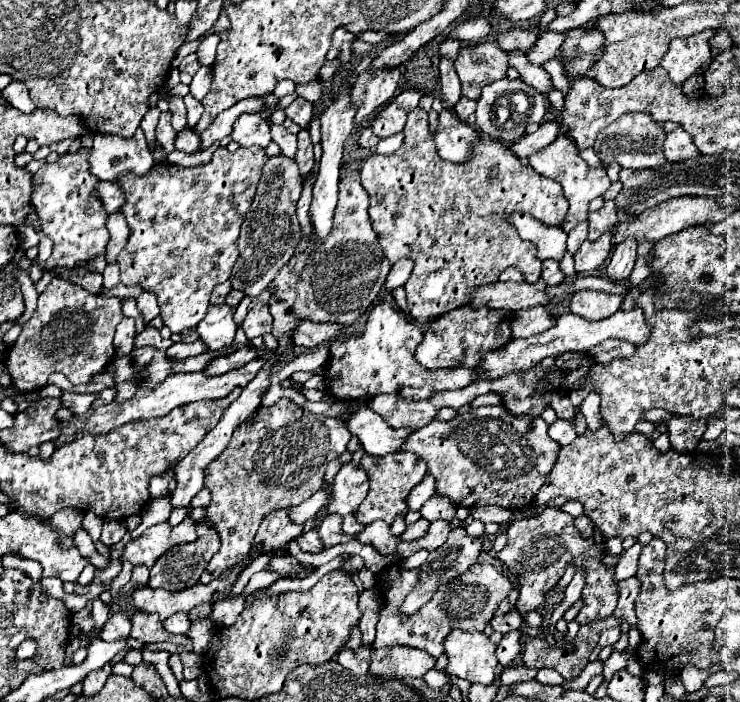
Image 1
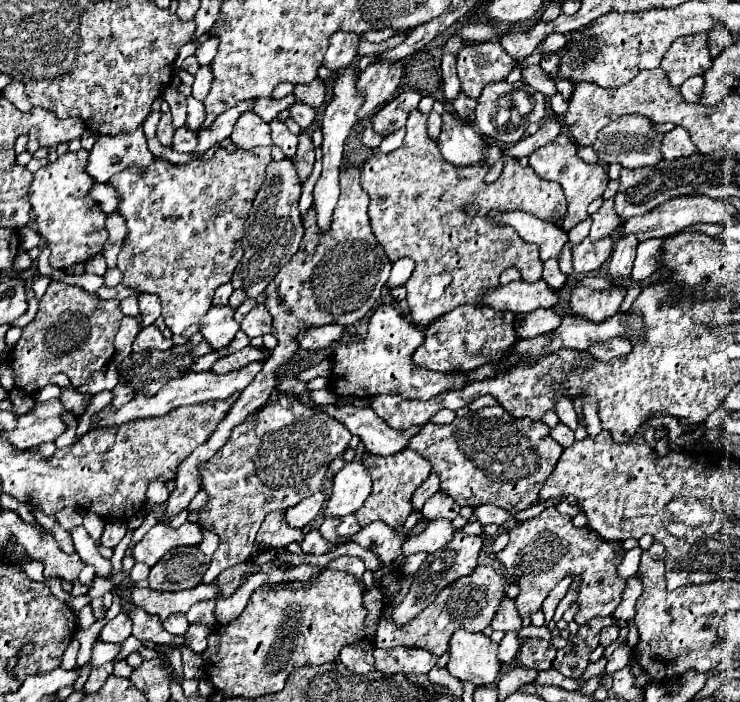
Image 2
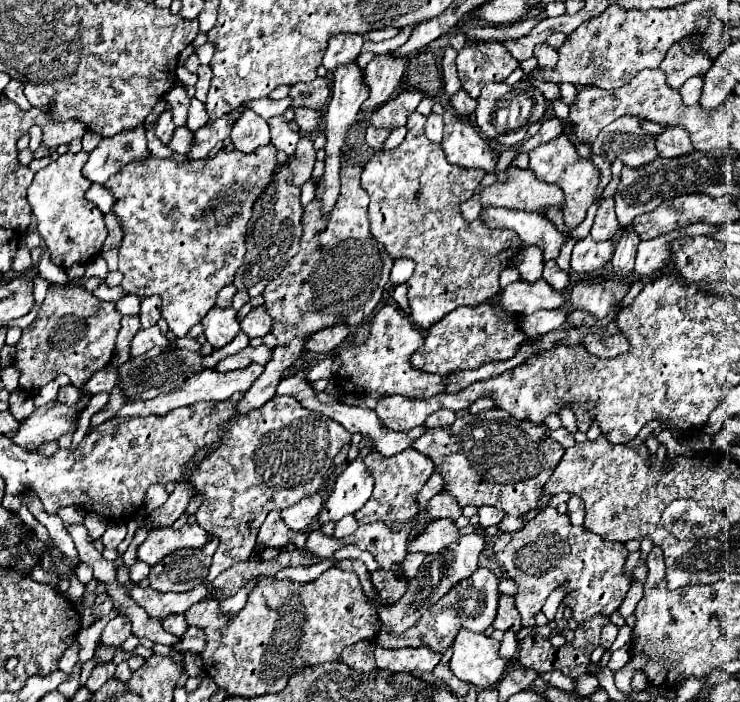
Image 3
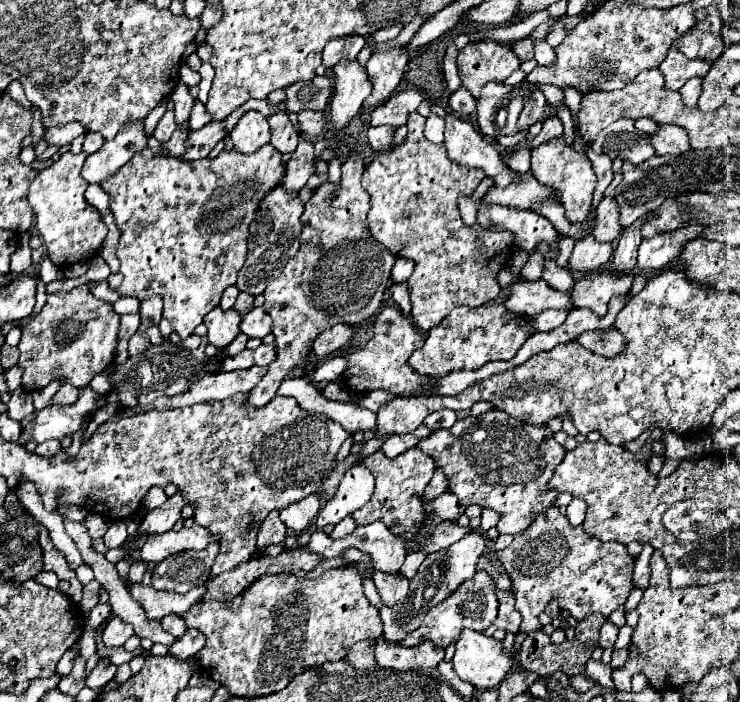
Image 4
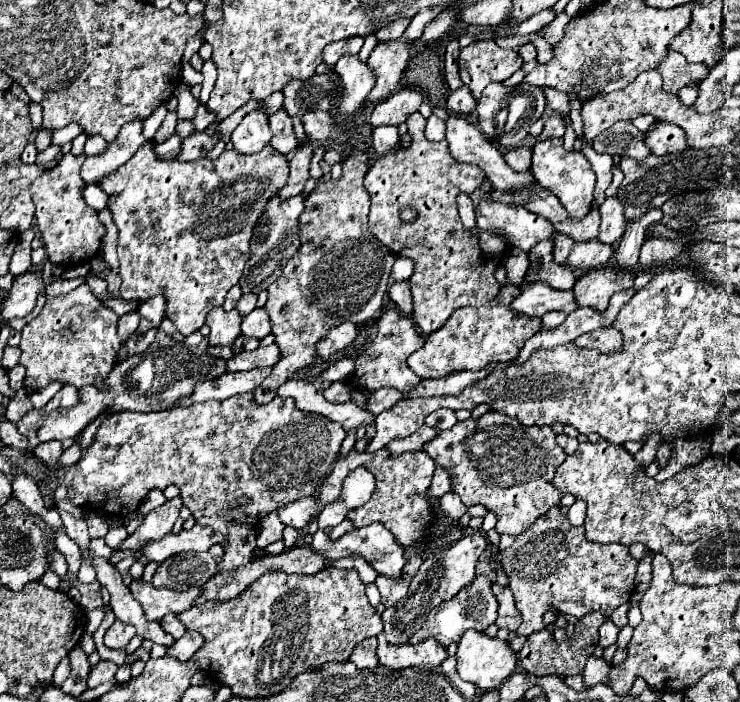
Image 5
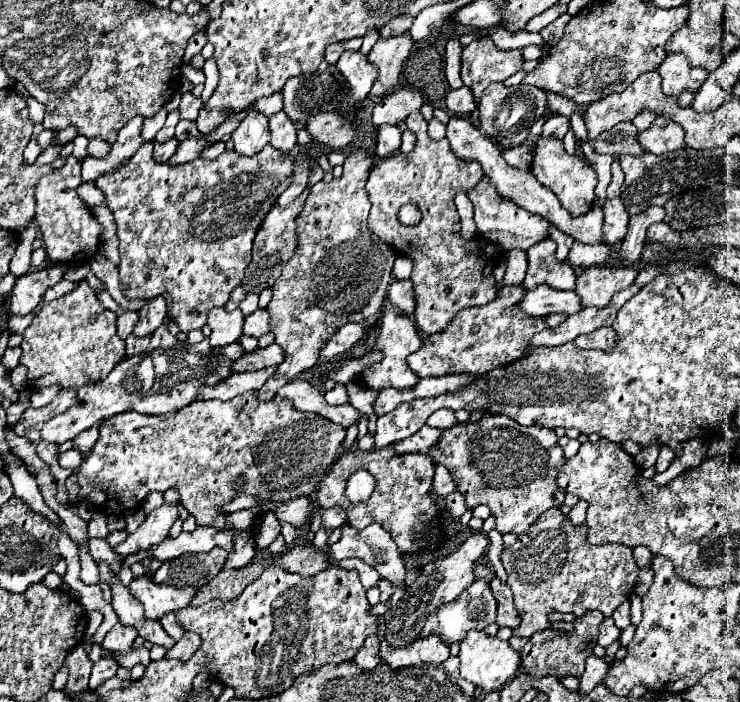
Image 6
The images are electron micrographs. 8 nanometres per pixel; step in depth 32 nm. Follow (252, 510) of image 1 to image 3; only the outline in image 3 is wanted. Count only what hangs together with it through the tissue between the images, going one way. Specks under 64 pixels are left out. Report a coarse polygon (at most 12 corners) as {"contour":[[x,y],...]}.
{"contour":[[292,396],[252,410],[192,474],[220,538],[206,582],[270,510],[324,486],[352,434]]}

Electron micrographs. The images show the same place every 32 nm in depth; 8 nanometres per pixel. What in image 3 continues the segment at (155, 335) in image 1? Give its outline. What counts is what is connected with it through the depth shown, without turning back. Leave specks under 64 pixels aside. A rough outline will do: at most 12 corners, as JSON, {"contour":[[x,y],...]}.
{"contour":[[158,326],[134,336],[130,354],[140,356],[150,348],[168,348],[170,340]]}

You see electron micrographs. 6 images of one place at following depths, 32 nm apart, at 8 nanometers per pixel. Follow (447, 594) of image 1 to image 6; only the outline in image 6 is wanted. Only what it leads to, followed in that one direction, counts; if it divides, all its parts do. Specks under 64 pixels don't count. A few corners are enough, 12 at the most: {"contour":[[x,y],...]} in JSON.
{"contour":[[474,580],[428,616],[418,640],[460,642],[496,620],[490,584]]}

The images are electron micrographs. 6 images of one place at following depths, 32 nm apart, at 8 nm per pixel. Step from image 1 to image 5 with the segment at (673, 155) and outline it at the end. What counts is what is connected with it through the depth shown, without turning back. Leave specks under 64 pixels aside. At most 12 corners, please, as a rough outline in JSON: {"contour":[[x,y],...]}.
{"contour":[[656,122],[646,144],[656,156],[684,152],[686,132]]}

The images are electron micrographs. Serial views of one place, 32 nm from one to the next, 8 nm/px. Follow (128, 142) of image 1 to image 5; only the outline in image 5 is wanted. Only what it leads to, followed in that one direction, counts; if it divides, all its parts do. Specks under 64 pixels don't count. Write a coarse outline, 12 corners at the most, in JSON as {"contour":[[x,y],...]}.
{"contour":[[142,120],[122,126],[118,138],[82,164],[86,184],[96,184],[126,164],[146,144]]}

